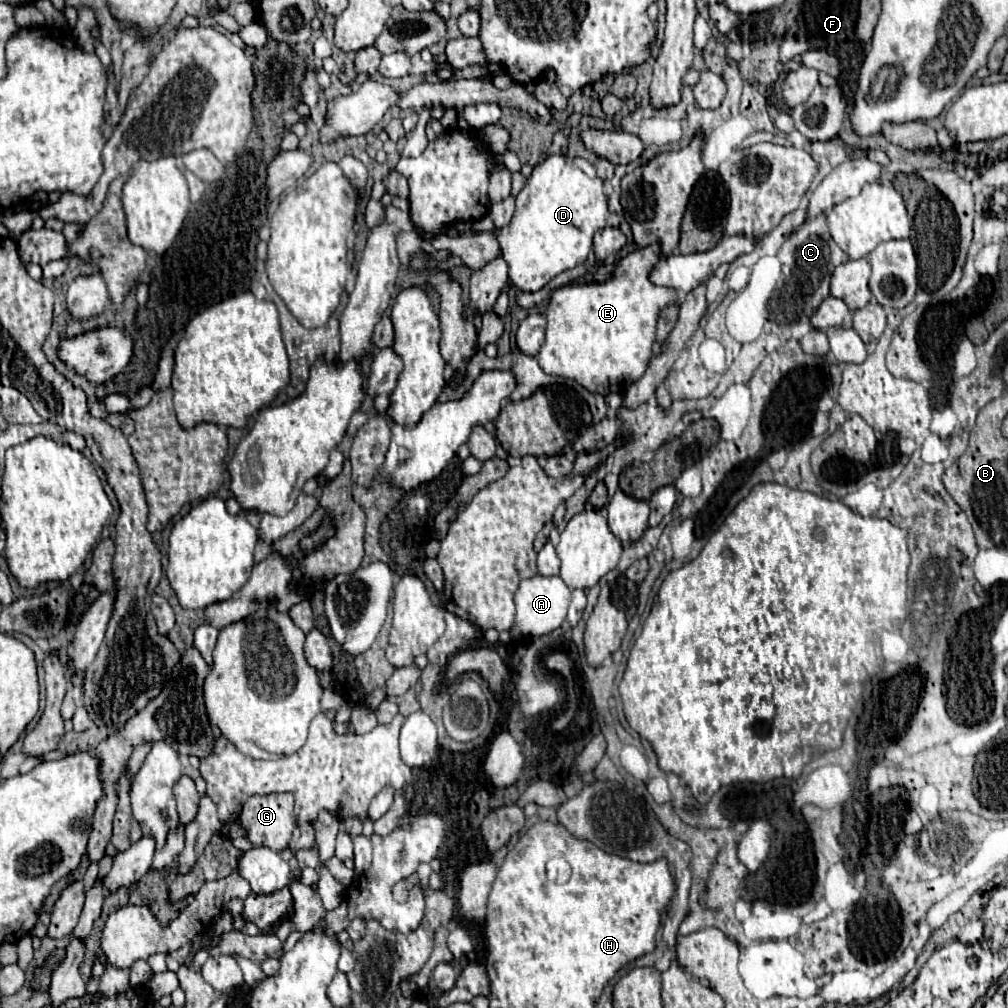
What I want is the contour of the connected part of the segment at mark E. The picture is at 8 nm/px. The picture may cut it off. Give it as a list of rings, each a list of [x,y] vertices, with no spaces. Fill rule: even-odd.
[[[651,245],[617,261],[613,279],[607,283],[567,285],[553,291],[545,307],[545,343],[537,353],[541,369],[547,375],[577,381],[591,393],[625,393],[645,373],[653,357],[651,345],[659,311],[669,301],[677,301],[673,289],[655,287],[649,281],[649,271],[659,259],[657,245]]]

